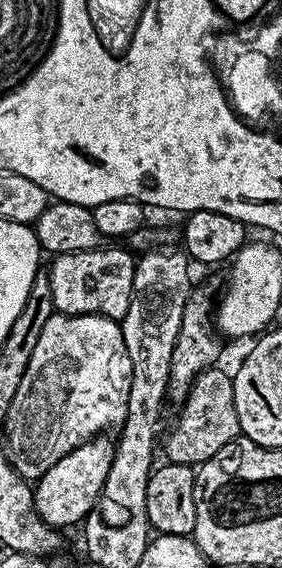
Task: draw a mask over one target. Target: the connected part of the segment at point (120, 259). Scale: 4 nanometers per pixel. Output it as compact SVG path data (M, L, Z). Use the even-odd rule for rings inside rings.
M99 246L92 250L54 256L48 271L55 313L63 316L107 316L109 320L121 322L132 302L136 263L135 257L123 248Z

